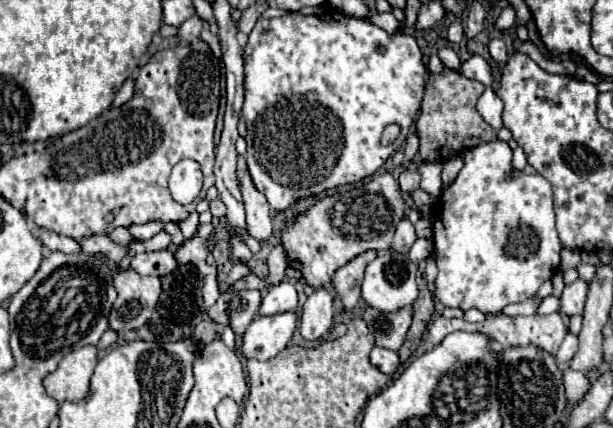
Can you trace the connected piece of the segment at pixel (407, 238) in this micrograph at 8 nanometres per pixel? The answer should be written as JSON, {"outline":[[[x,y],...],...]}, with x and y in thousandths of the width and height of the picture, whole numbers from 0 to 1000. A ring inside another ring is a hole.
{"outline":[[[656,509],[646,528],[646,542],[643,542],[643,561],[639,561],[639,584],[649,589],[649,593],[666,593],[669,575],[675,570],[679,561],[679,547],[675,547],[675,528],[669,523],[666,509]]]}

